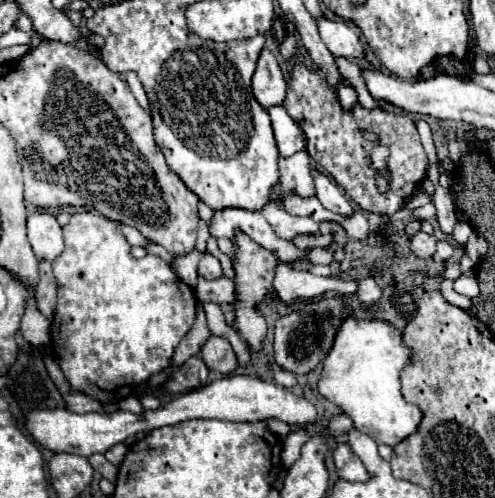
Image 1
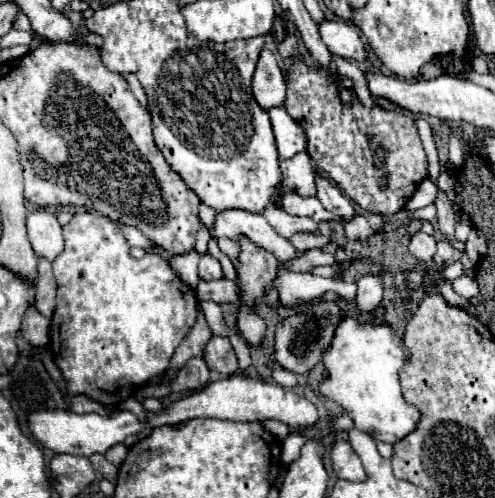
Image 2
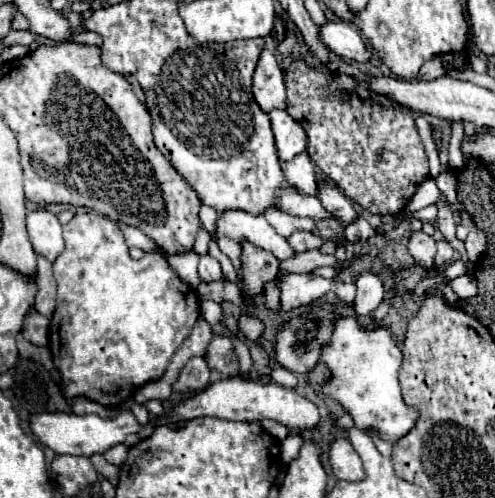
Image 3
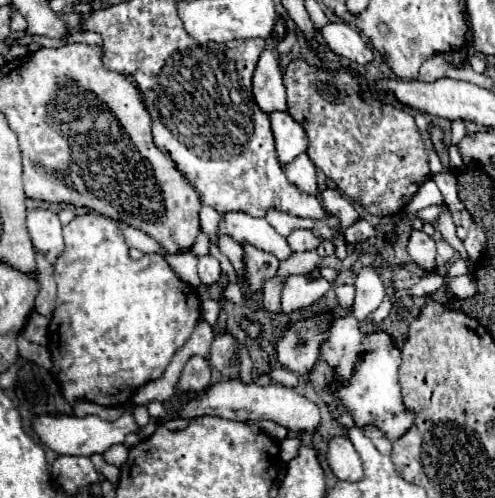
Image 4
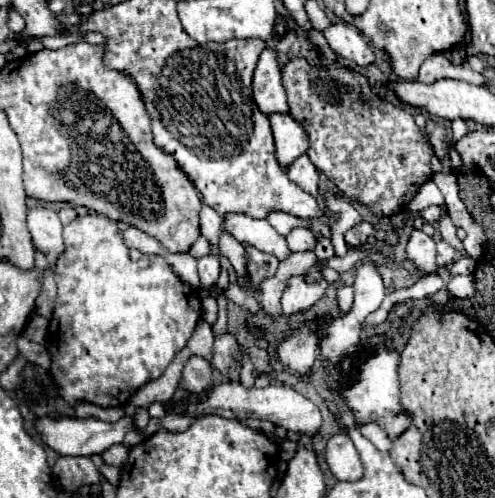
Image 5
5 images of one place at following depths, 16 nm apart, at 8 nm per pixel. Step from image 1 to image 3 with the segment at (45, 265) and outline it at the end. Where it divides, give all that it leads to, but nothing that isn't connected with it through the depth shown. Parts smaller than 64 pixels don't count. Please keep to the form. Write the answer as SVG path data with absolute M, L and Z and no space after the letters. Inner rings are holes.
M38 256L38 294L34 308L42 316L50 318L54 306L56 306L56 282L52 274L52 264L44 256Z

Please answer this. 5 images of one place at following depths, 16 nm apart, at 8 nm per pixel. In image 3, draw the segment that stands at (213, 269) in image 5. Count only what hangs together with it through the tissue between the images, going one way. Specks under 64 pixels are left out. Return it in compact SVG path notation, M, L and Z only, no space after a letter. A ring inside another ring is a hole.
M210 254L200 256L198 274L200 274L200 280L202 280L202 282L206 282L206 284L220 280L220 278L222 278L222 268L220 268L220 262L218 262L216 258L212 258Z

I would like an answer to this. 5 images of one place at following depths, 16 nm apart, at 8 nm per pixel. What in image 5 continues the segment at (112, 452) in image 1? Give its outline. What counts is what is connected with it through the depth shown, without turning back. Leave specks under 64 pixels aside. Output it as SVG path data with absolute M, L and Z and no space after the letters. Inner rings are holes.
M116 444L116 446L112 446L112 448L108 448L106 452L102 452L102 460L106 462L106 464L110 464L110 466L122 466L124 464L124 460L128 460L128 450L122 446L122 444Z

